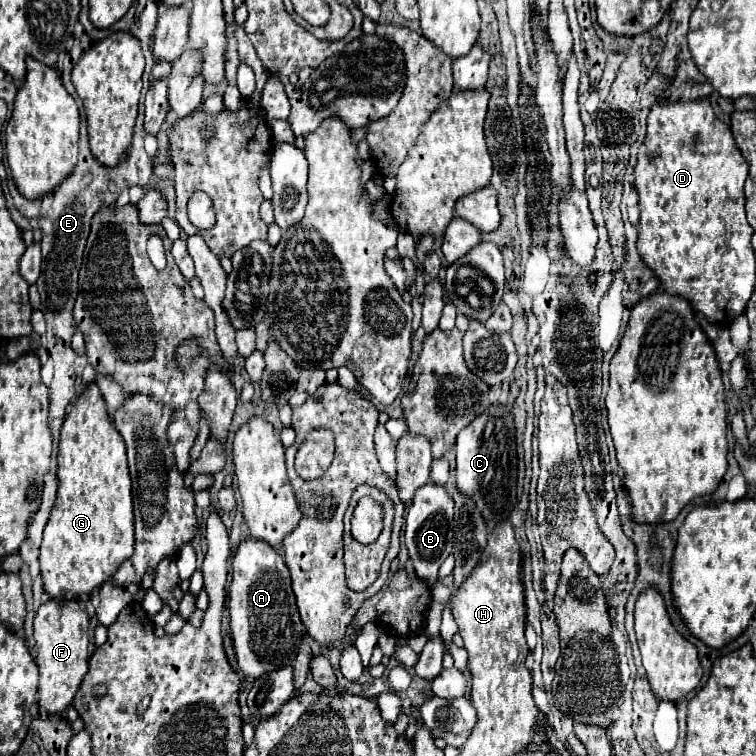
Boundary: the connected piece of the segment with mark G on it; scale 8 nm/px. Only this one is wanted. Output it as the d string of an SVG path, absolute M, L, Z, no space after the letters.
M90 384L76 400L66 416L60 432L58 452L58 496L44 528L44 540L40 546L40 568L44 590L52 600L78 600L92 594L106 580L114 576L120 562L126 562L134 554L134 504L132 482L126 464L126 446L120 432L108 418L104 398L96 384Z

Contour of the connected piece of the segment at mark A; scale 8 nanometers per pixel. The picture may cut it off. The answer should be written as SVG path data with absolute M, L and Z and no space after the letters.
M244 540L232 558L232 586L228 614L238 666L244 674L258 678L268 670L292 664L302 642L302 620L290 584L290 572L280 552L260 540Z

